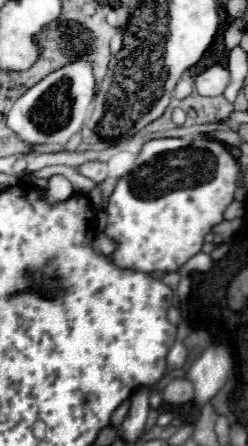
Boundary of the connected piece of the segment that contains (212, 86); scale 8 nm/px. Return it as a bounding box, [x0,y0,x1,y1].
[194,64,230,96]

